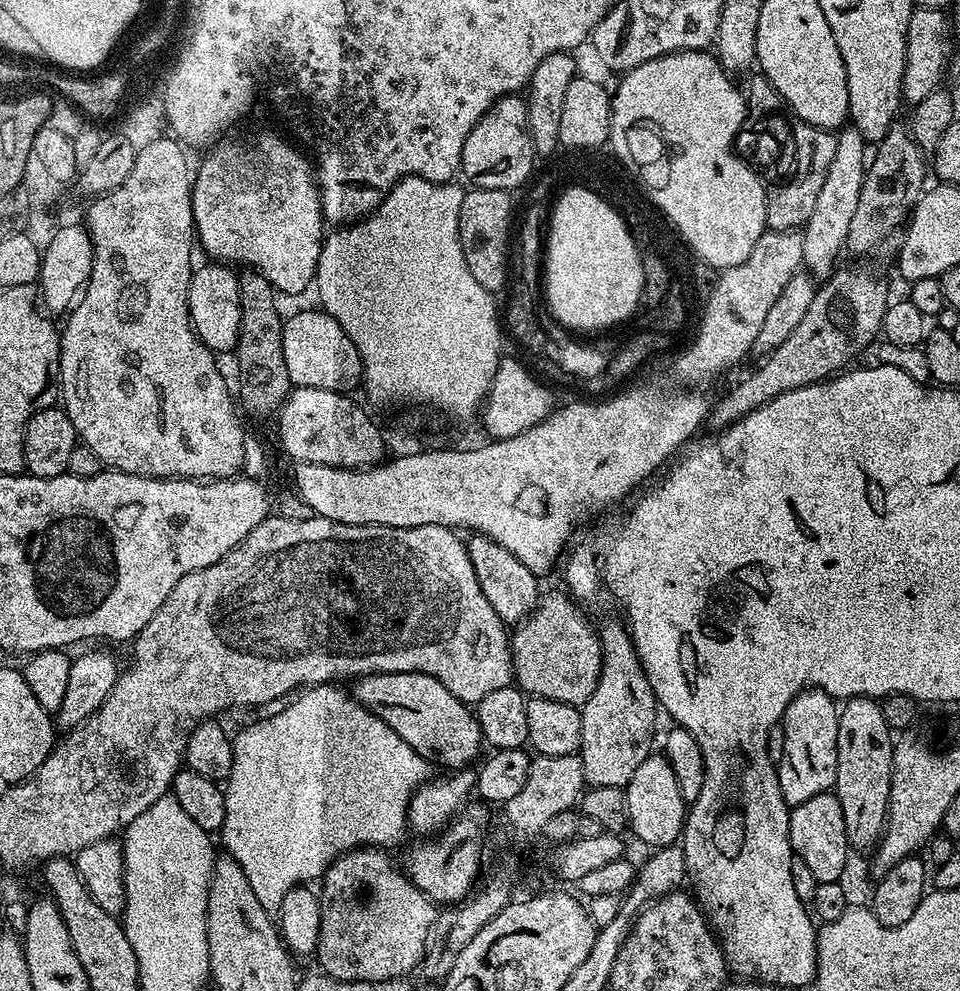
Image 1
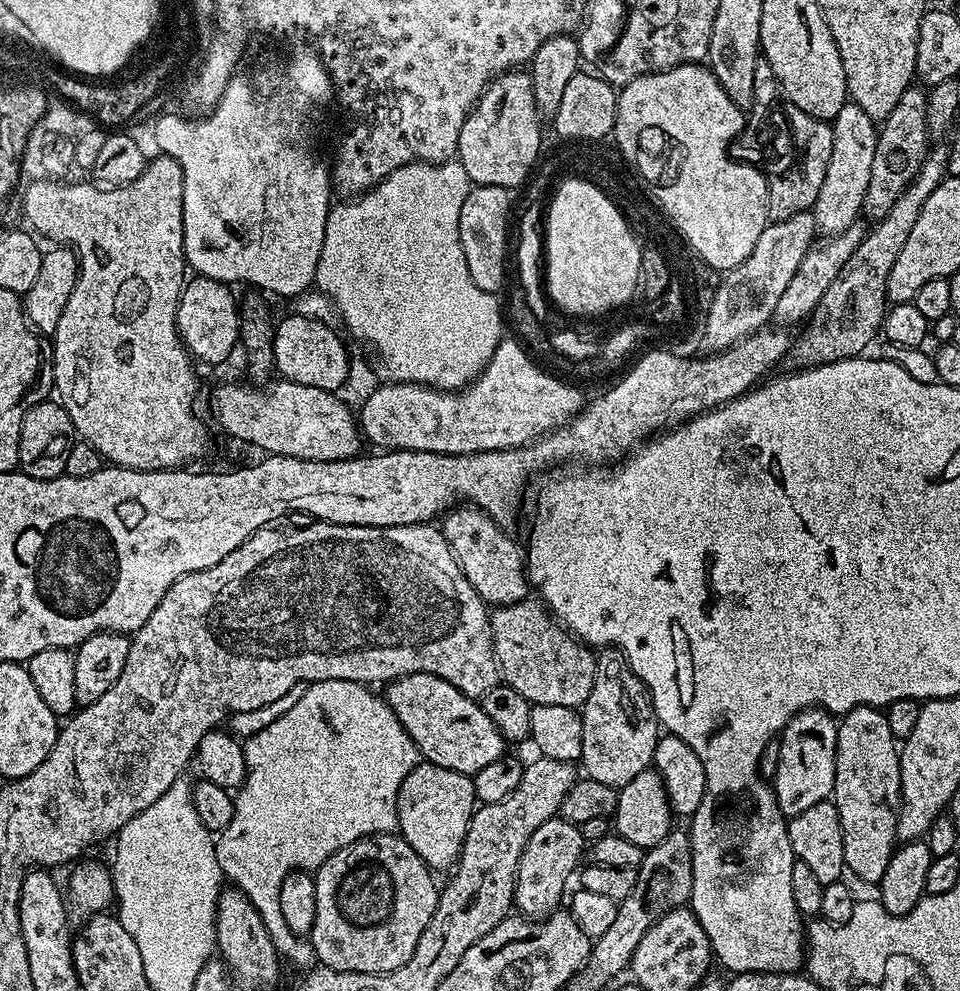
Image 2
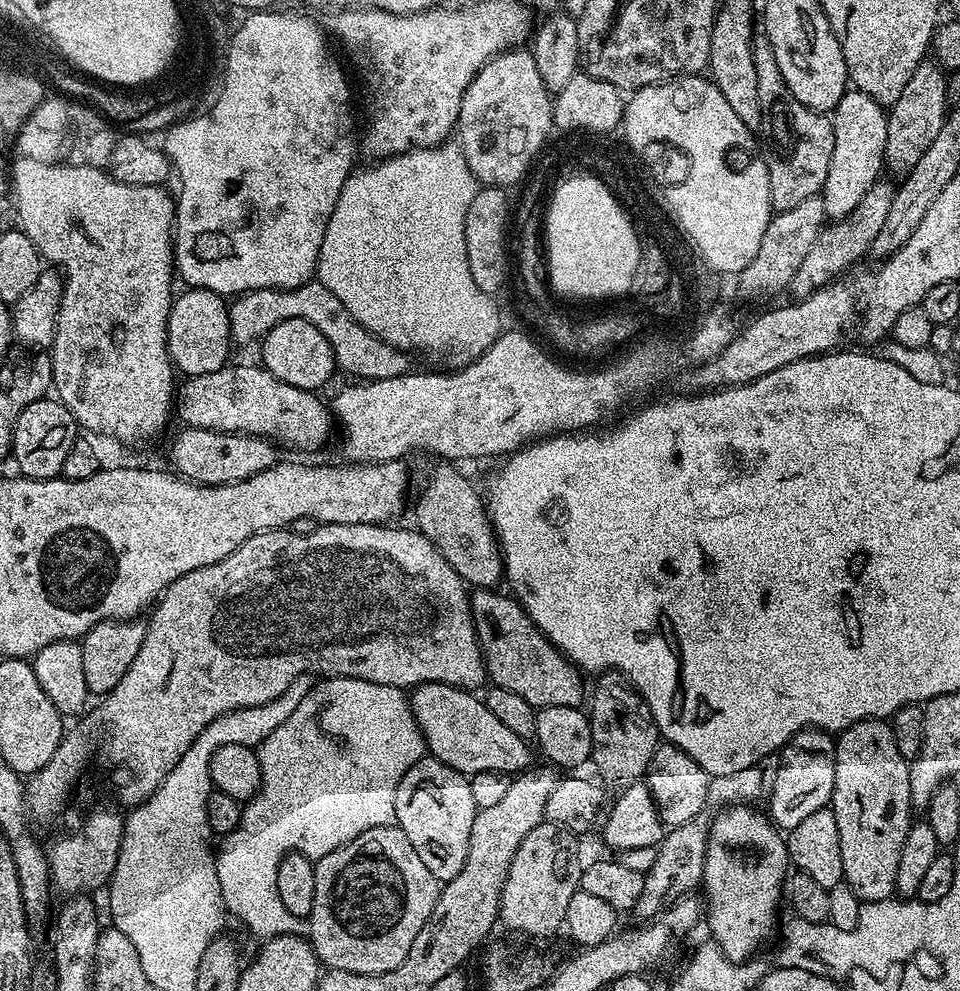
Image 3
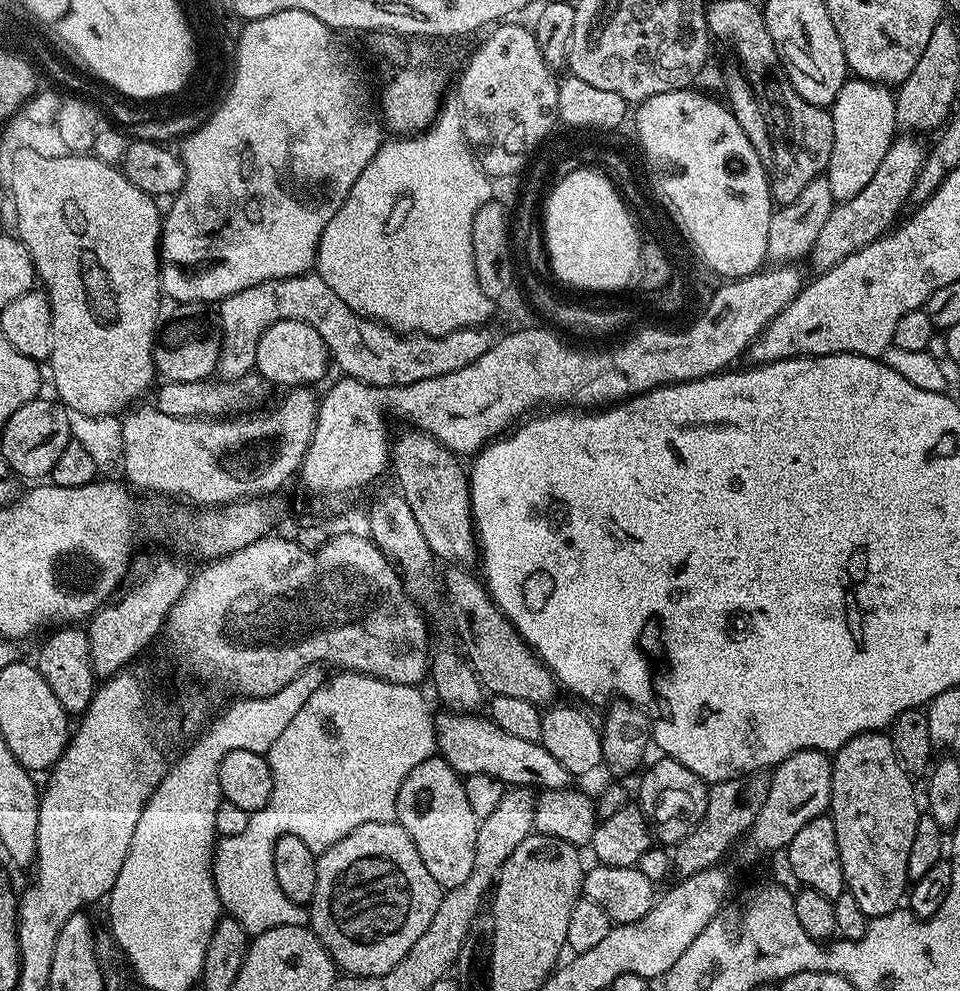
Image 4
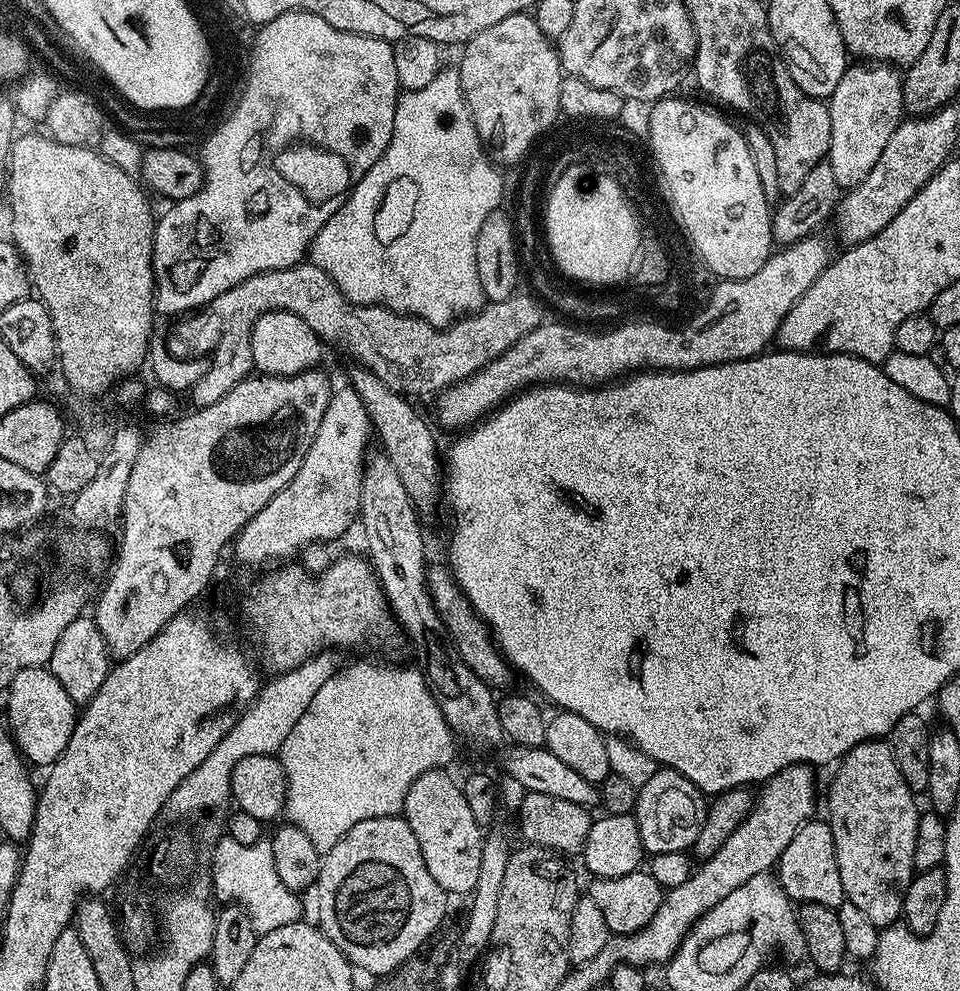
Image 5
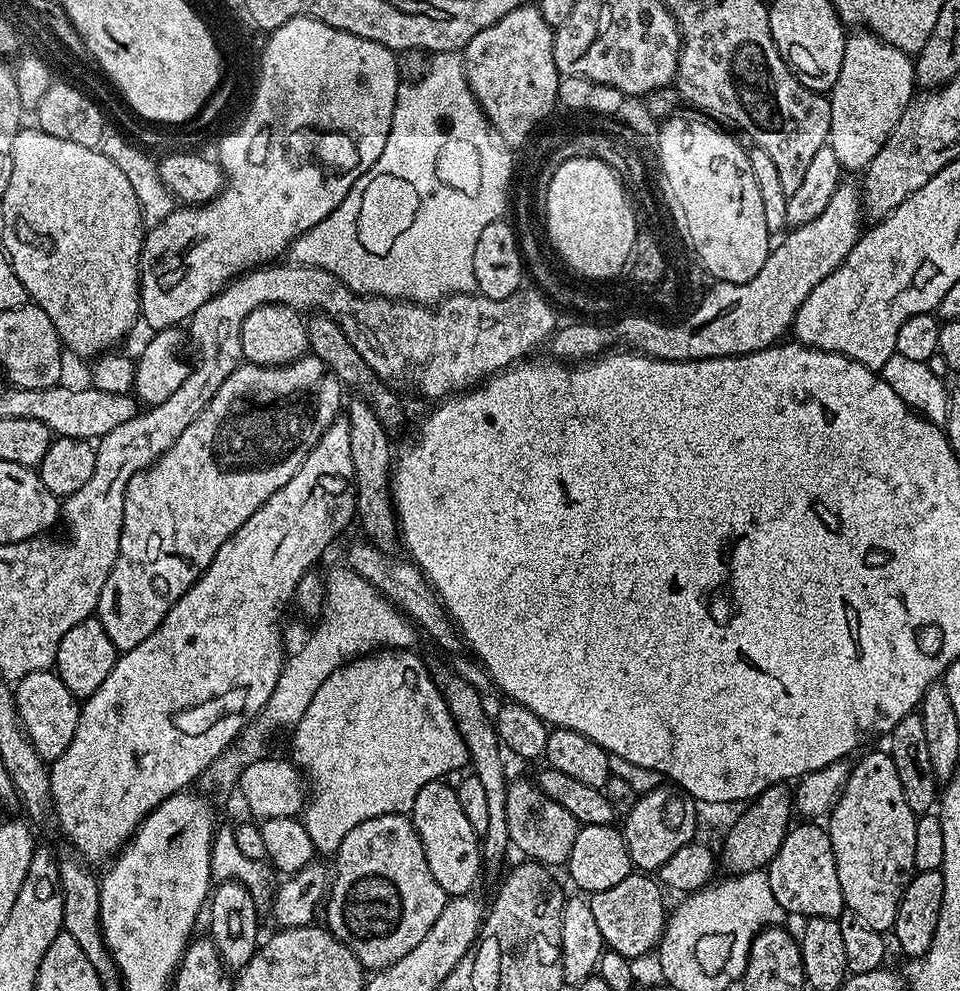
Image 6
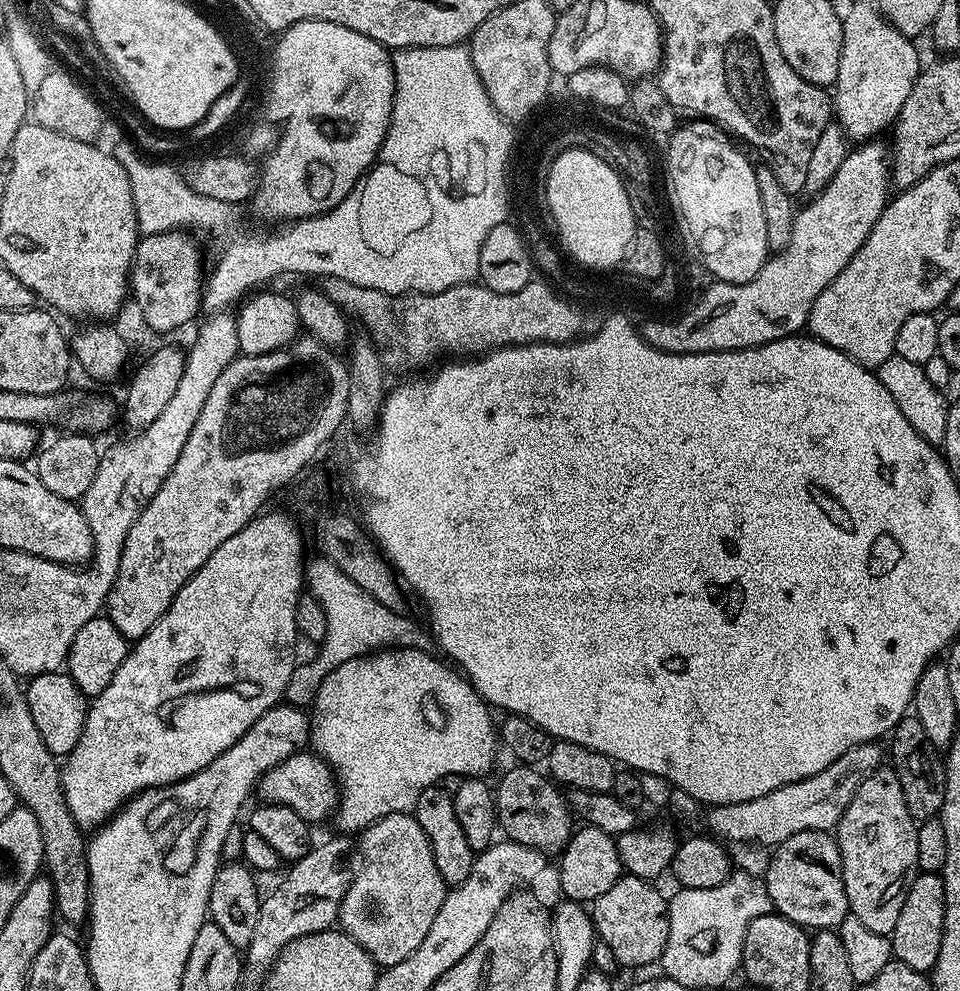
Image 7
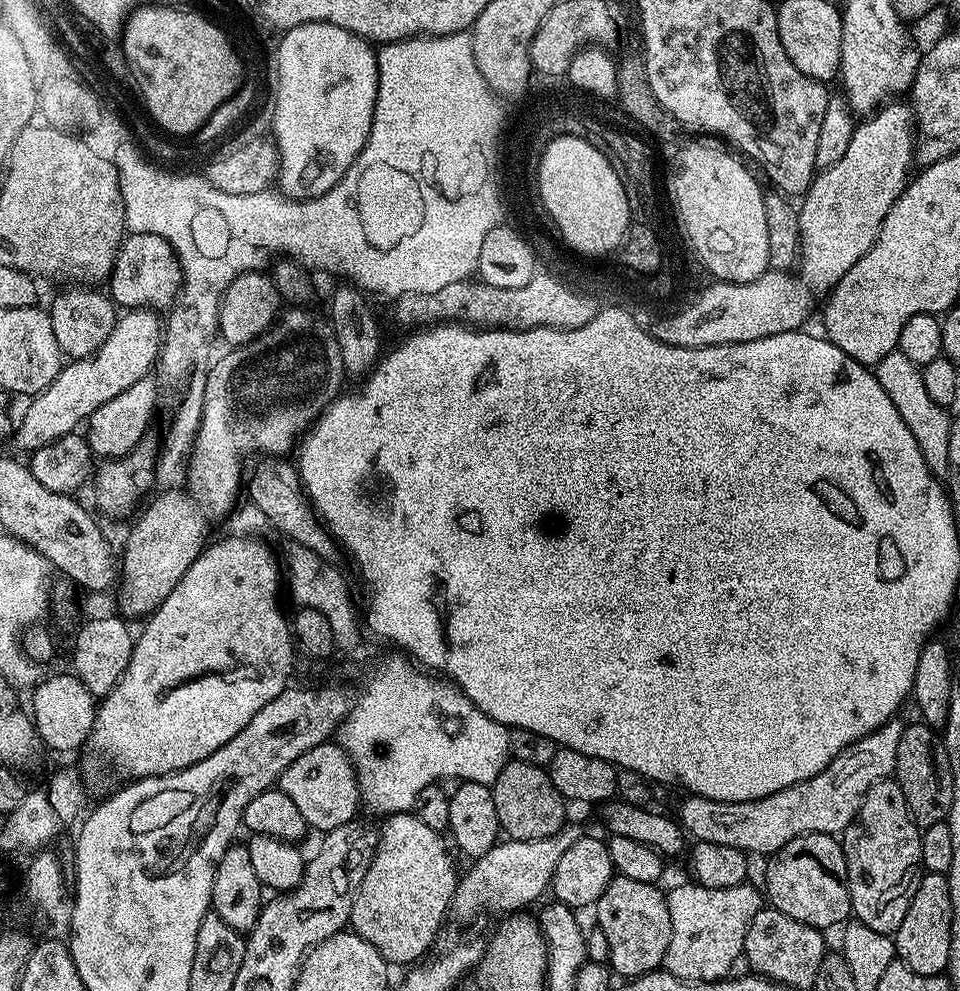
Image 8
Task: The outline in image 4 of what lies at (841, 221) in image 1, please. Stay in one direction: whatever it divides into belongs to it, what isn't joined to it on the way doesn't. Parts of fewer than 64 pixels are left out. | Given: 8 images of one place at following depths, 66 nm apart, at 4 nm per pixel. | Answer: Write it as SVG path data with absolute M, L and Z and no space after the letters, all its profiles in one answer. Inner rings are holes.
M849 78L844 81L838 98L830 105L834 122L834 150L830 150L827 178L833 201L854 198L874 178L886 150L898 135L896 98L891 87L869 80Z

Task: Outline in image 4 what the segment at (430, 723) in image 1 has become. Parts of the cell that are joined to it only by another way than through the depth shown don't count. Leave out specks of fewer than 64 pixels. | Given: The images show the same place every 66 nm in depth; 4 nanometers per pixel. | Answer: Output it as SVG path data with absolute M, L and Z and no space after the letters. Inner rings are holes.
M444 710L435 717L436 747L439 755L461 777L470 774L490 774L498 778L505 786L543 790L545 788L567 788L573 783L572 773L550 754L539 742L526 742L515 734L506 734L487 715L471 712Z

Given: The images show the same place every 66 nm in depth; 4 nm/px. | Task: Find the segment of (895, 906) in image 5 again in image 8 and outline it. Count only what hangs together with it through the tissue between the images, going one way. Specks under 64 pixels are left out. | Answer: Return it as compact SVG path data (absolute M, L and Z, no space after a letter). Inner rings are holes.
M892 778L879 780L870 786L856 819L844 829L842 843L852 916L870 926L870 930L894 934L898 926L902 926L921 867L920 834L921 829L912 820L902 790Z

